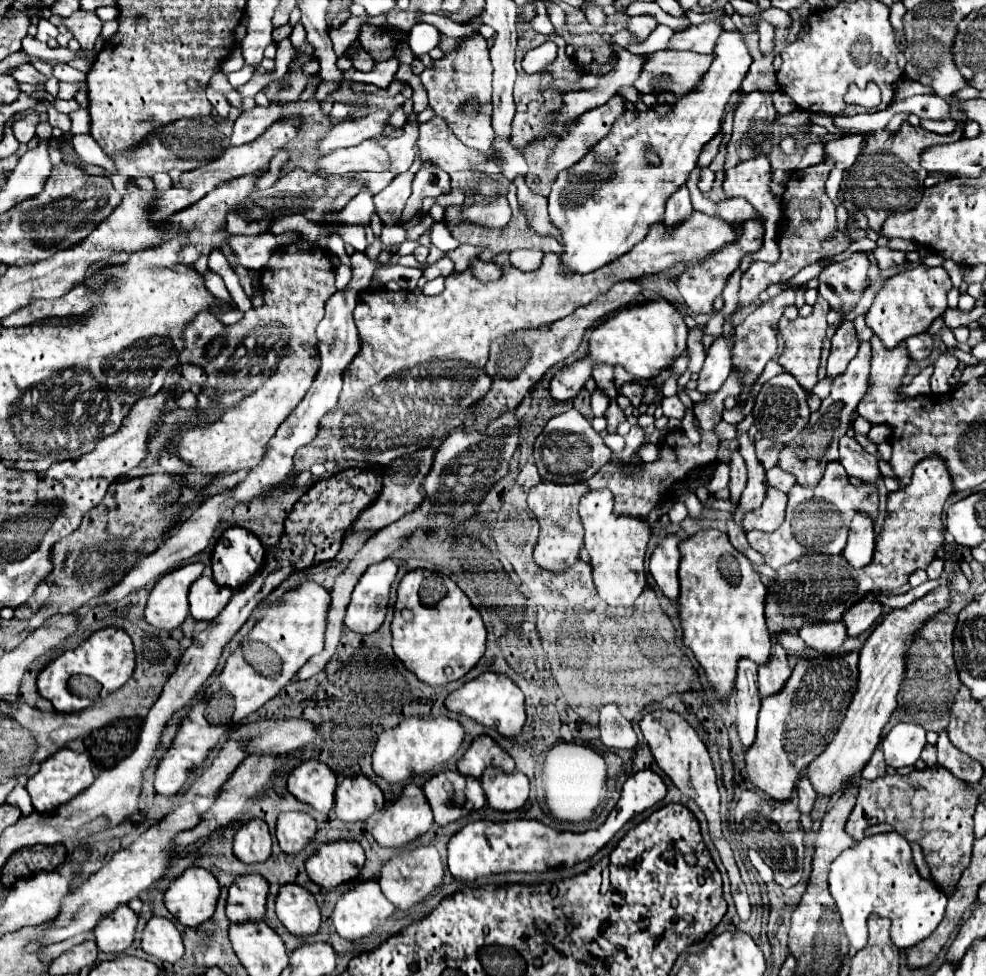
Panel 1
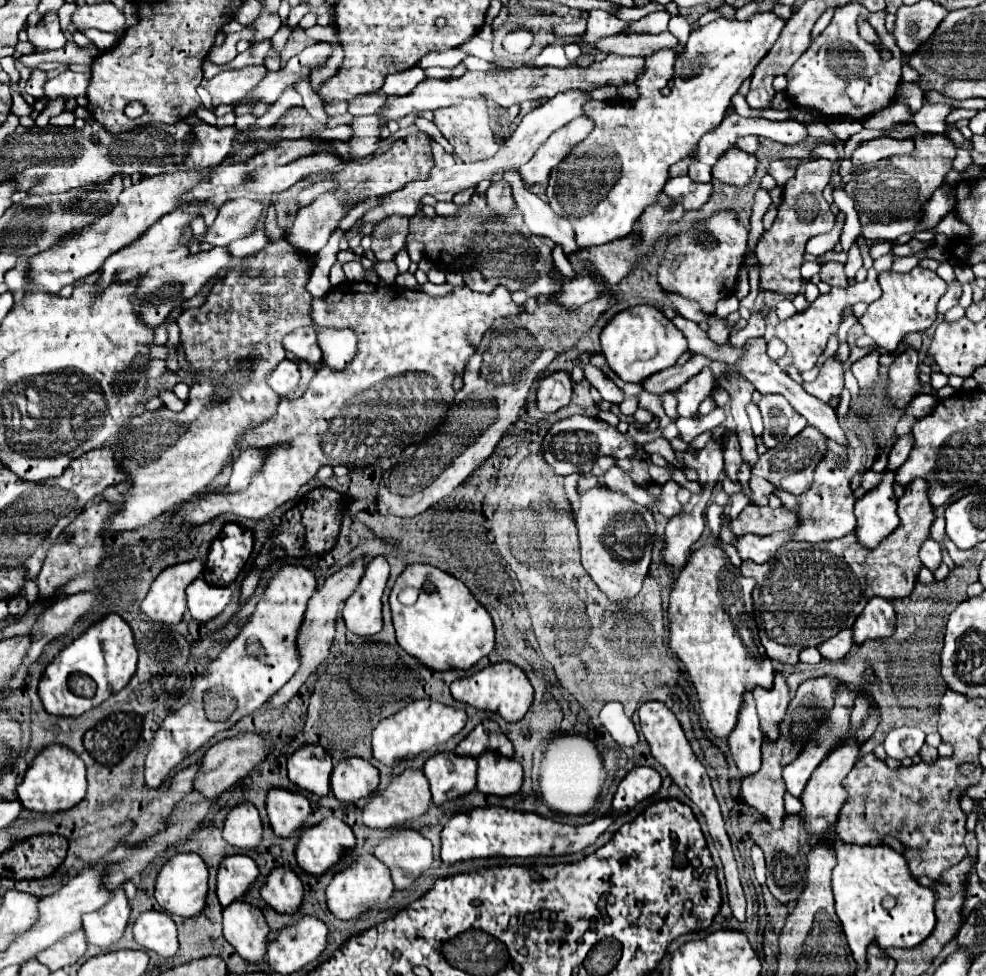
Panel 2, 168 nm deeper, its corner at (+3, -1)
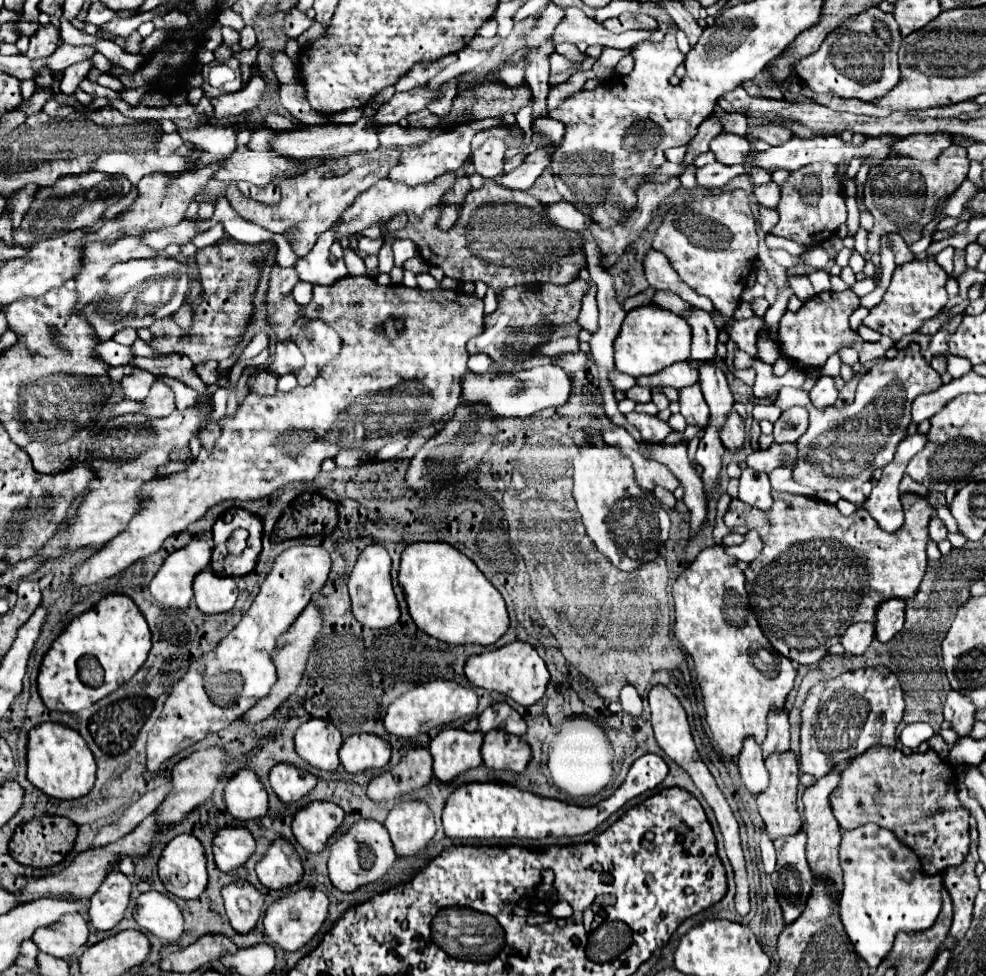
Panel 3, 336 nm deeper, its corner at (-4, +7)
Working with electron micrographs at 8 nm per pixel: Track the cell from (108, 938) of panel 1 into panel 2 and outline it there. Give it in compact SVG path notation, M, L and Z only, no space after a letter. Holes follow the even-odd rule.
M116 888L106 906L82 916L88 942L100 948L114 946L124 936L128 918L130 918L130 902L124 890Z

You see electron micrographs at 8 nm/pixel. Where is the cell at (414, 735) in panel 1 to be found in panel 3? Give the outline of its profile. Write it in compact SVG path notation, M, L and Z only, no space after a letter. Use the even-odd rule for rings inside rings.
M431 680L429 684L421 684L417 688L411 688L409 692L401 694L397 700L393 700L385 714L385 728L389 734L397 734L403 738L411 738L421 732L423 726L437 726L437 724L449 724L457 718L471 718L477 710L477 694L473 688L463 688L459 684L453 684L453 680Z

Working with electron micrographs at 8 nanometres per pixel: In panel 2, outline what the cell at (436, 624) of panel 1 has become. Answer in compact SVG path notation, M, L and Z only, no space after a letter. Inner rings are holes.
M406 566L392 588L390 608L398 644L410 652L410 656L422 660L422 664L432 672L468 670L494 648L494 626L490 614L478 600L474 600L470 590L458 578L438 570L436 566ZM408 586L420 590L418 600L412 606L398 602L398 594Z

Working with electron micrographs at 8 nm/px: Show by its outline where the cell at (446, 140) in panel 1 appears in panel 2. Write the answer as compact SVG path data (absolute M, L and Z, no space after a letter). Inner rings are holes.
M414 132L406 138L394 140L394 146L390 150L386 150L380 156L374 156L370 162L348 162L346 166L340 168L338 174L334 174L332 178L326 178L322 182L316 182L314 186L306 188L304 192L300 192L300 196L296 198L296 202L300 206L310 204L318 194L328 192L332 188L342 188L344 192L348 192L352 198L356 200L366 200L368 196L382 196L382 194L390 194L398 188L402 188L402 184L408 184L410 180L426 180L426 176L430 174L430 168L434 166L434 156L432 156L432 146L430 146L432 138L426 132Z

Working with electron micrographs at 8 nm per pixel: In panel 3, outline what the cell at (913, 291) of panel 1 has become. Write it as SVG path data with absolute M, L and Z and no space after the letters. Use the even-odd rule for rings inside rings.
M927 256L923 260L913 260L903 266L897 266L883 300L875 308L871 308L863 324L877 330L879 334L889 336L893 342L917 332L925 320L937 316L947 306L947 278L949 276L945 274L945 270L935 262L935 256Z

